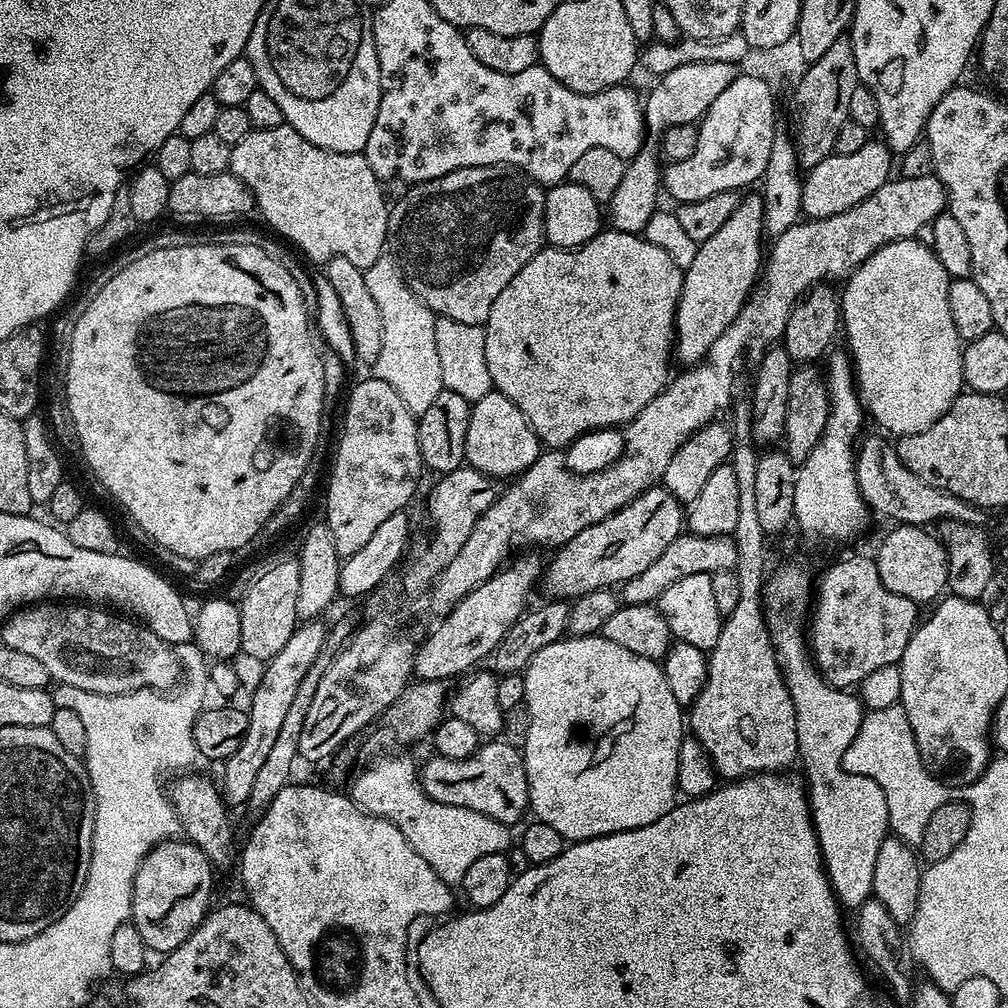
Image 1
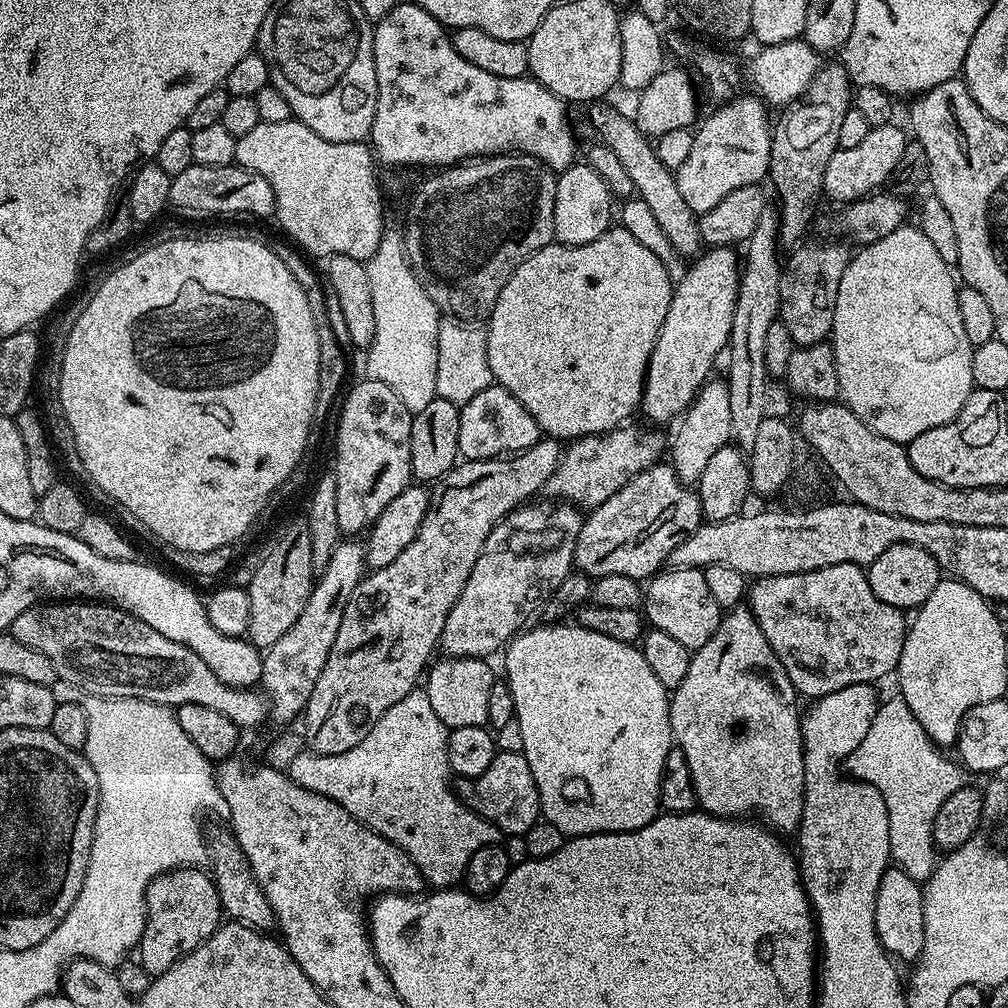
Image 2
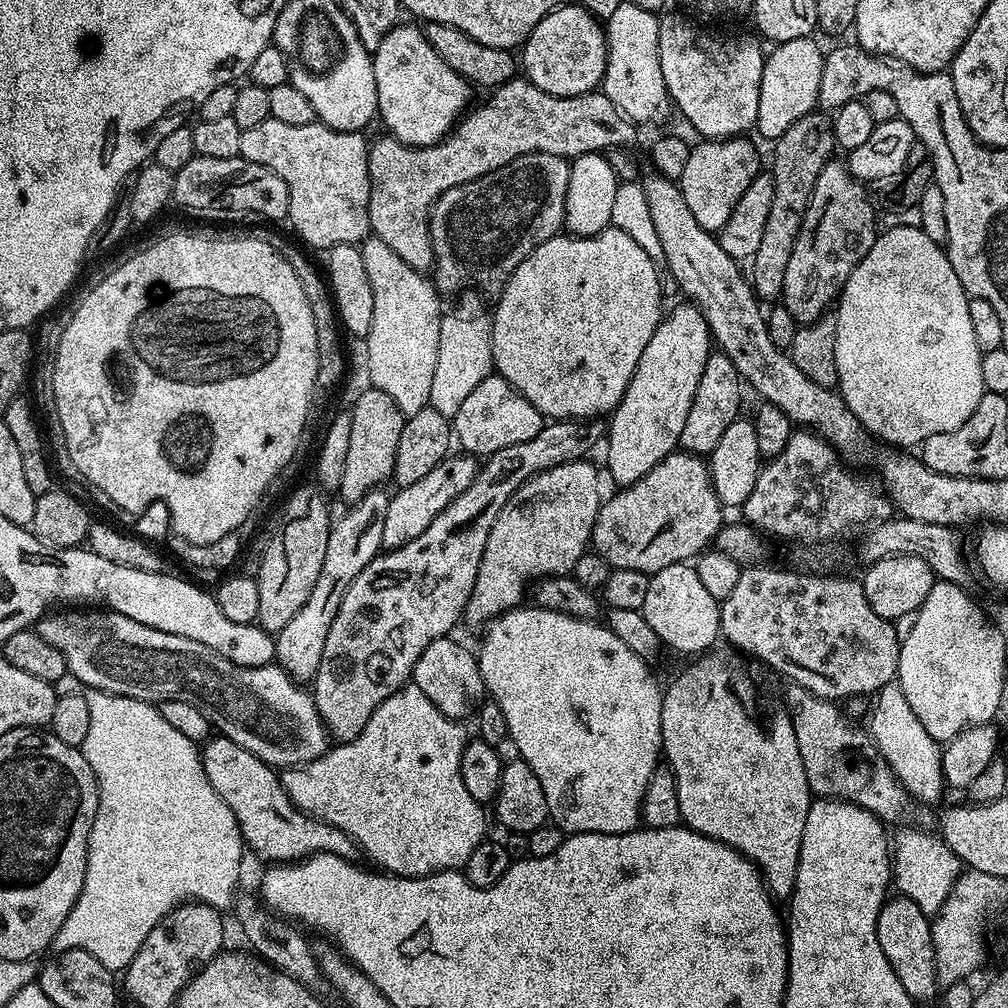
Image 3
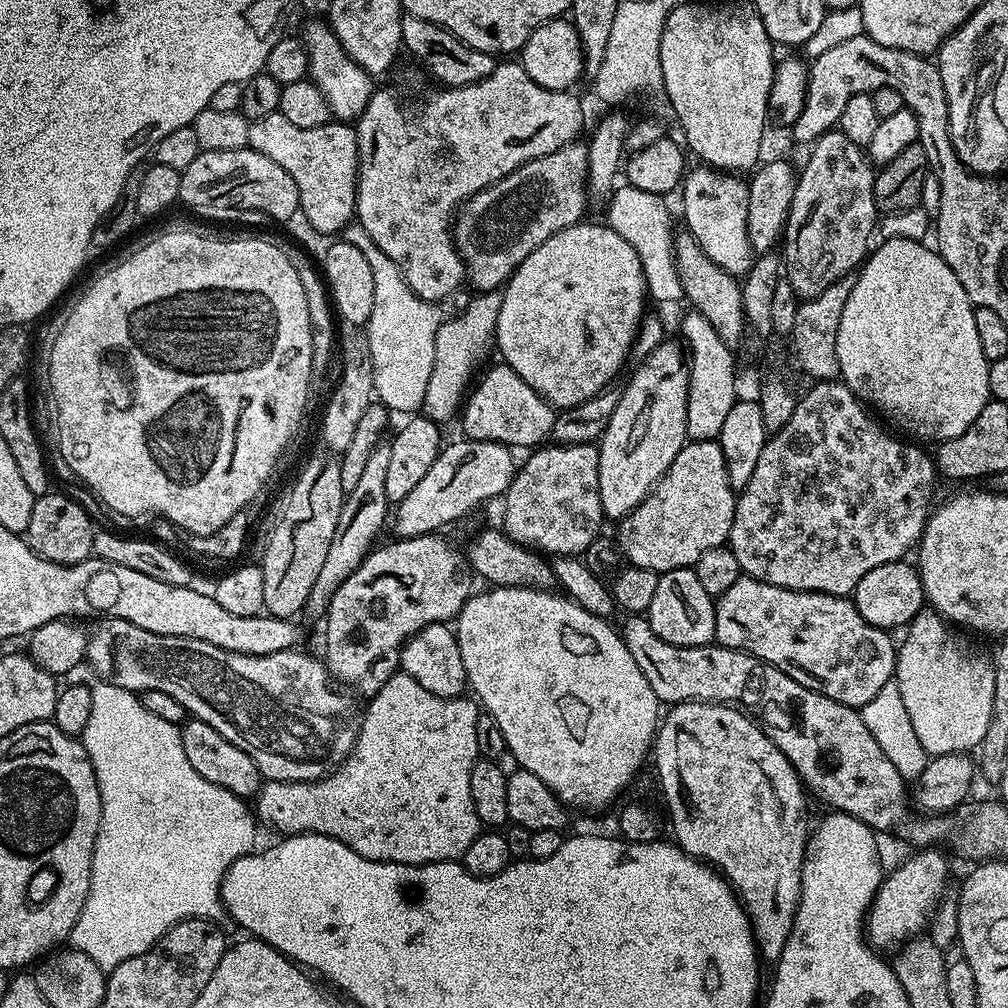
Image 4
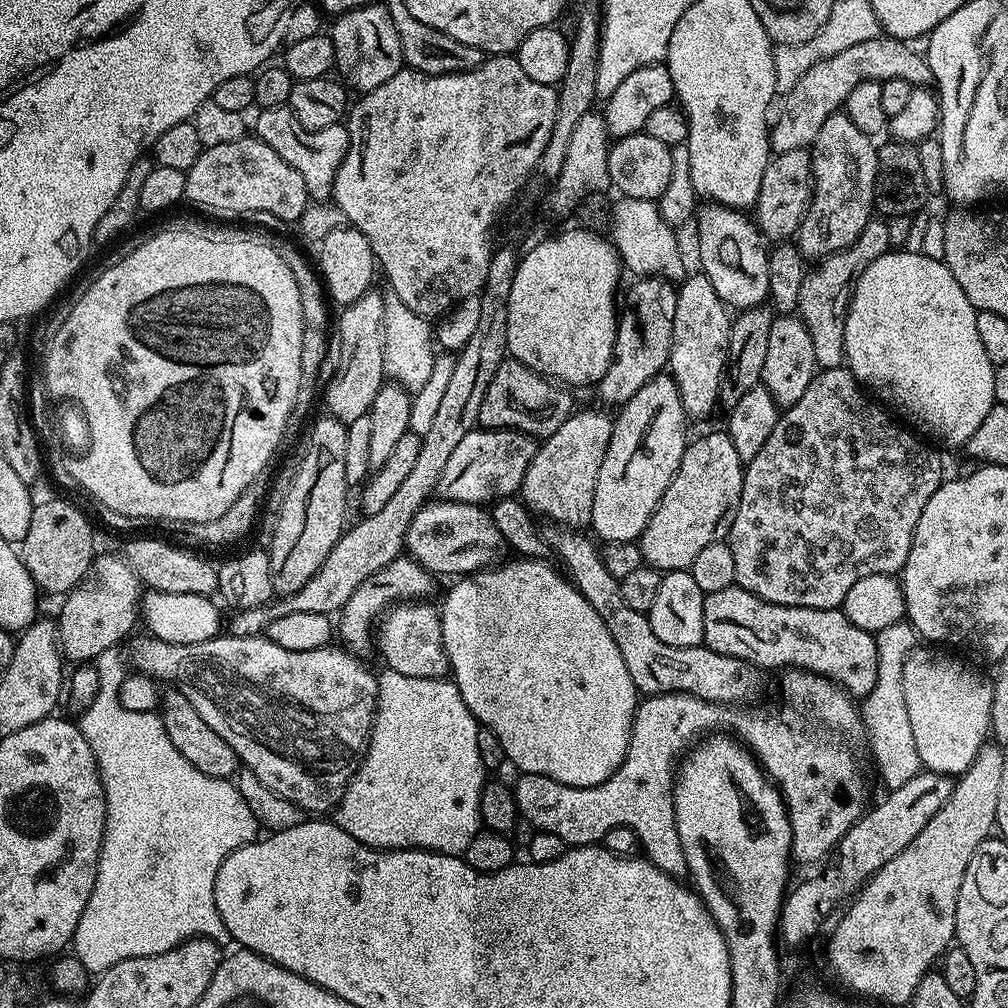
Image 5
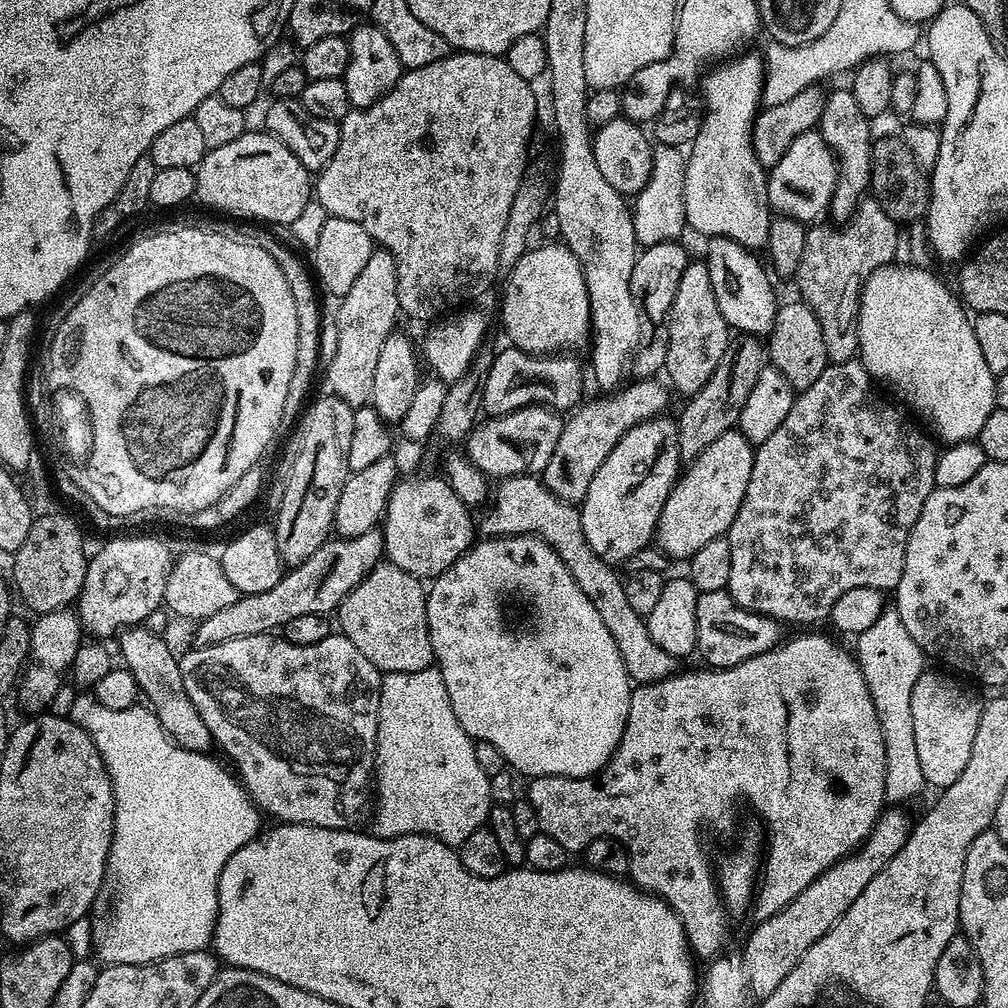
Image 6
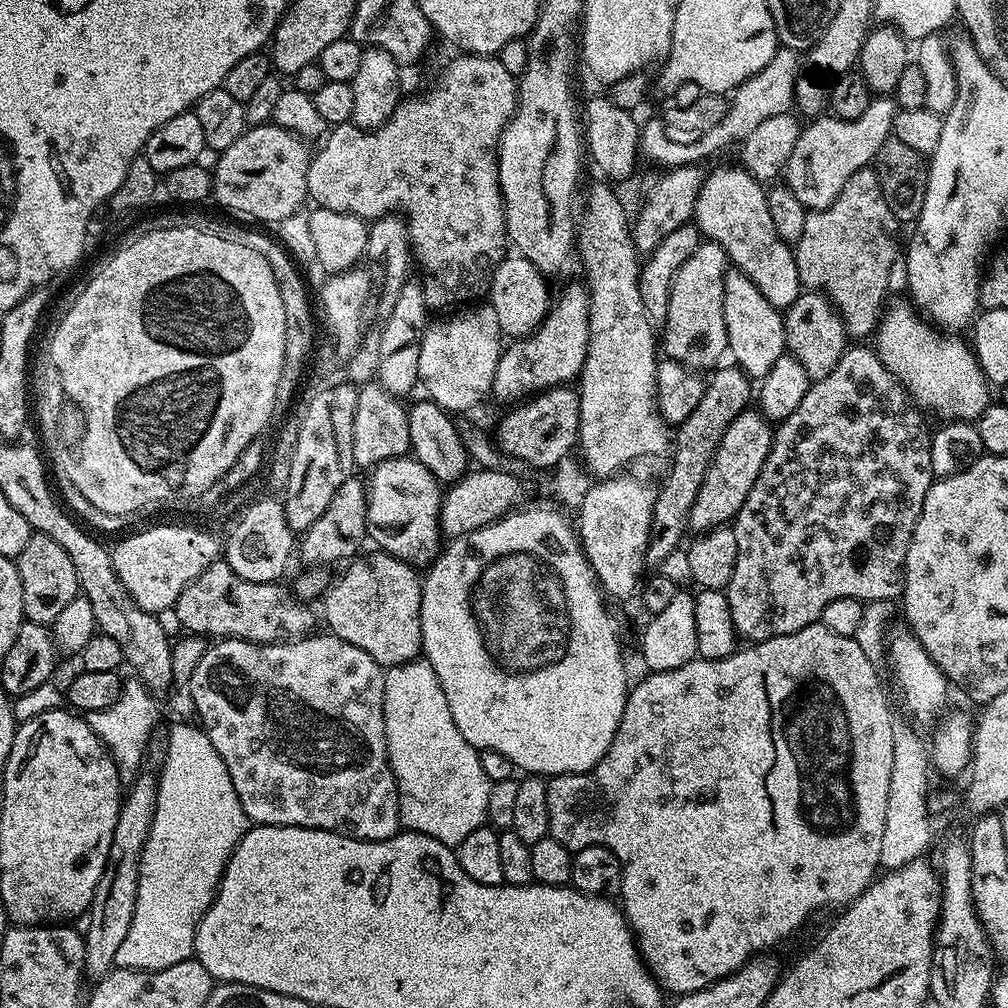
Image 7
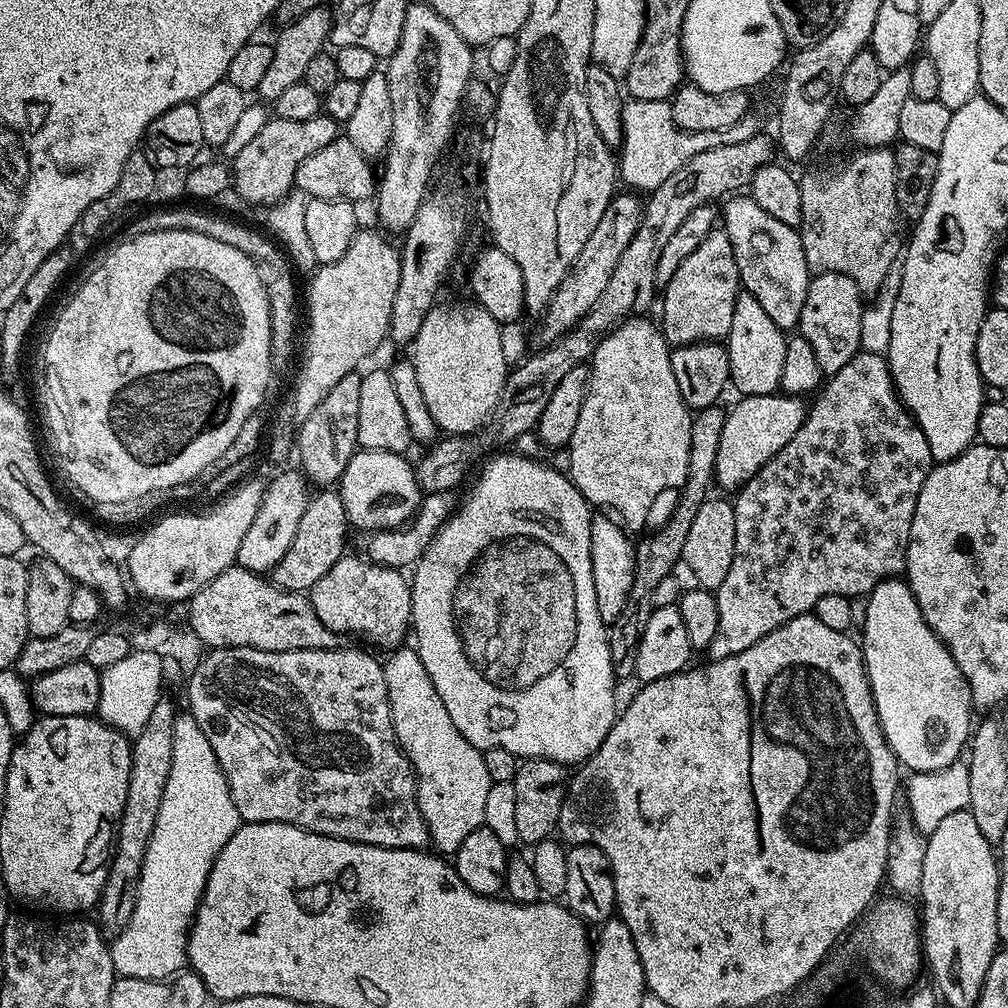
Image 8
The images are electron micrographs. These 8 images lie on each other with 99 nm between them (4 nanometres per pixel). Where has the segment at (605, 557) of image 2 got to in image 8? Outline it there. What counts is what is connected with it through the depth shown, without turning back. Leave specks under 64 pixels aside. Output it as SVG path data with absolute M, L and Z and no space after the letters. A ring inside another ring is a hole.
M740 396L737 401L732 409L727 409L724 417L714 477L717 485L731 490L743 488L747 480L754 478L754 474L758 474L758 470L762 470L762 466L766 466L766 462L770 462L794 434L798 434L802 422L808 417L805 401L799 396Z

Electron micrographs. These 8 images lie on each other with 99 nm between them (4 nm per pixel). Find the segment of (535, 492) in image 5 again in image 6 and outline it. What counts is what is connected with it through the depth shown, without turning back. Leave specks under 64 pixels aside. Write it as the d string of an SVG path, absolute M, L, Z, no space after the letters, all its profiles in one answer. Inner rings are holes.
M656 378L637 379L632 382L636 384L629 383L611 394L601 395L601 400L589 399L581 403L565 419L562 438L558 440L558 446L542 473L544 485L555 496L573 502L583 501L586 490L590 490L590 481L594 479L594 474L598 474L598 466L606 462L610 450L614 450L624 432L633 428L639 420L649 420L669 411L669 385L664 382L659 384L658 381Z

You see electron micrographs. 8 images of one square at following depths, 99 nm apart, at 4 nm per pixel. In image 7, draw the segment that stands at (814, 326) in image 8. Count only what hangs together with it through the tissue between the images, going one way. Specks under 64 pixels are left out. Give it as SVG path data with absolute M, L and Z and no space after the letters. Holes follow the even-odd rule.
M815 290L801 291L800 297L795 300L783 313L784 333L786 334L785 349L798 362L802 362L803 369L812 380L821 380L838 366L842 354L850 344L850 337L844 323L836 310L835 304Z

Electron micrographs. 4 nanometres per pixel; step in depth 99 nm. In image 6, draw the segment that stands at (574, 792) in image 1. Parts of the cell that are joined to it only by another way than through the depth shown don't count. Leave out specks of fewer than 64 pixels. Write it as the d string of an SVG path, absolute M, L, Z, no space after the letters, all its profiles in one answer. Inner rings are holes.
M527 534L481 539L473 543L467 552L462 553L452 568L435 577L427 593L426 618L434 664L440 669L442 682L446 682L446 694L450 694L450 706L454 706L458 722L462 722L462 730L466 730L466 734L472 737L473 741L485 740L490 742L490 746L498 746L505 765L521 777L524 775L524 778L595 776L601 771L616 753L620 739L624 737L633 685L622 662L622 654L618 654L618 646L614 646L614 638L610 638L610 630L606 630L606 622L602 622L598 610L594 610L594 602L586 598L586 594L582 592L570 570L566 570L562 558L555 550L540 536Z

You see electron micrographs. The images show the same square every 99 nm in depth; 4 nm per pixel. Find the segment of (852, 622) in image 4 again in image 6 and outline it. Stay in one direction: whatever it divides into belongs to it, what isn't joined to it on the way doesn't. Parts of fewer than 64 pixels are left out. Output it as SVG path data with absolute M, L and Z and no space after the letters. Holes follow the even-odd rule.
M727 590L699 593L696 598L696 621L696 646L699 655L704 655L704 660L708 663L705 665L709 669L733 668L746 662L746 658L766 654L782 640L782 625L779 620L771 620L769 616L738 606Z

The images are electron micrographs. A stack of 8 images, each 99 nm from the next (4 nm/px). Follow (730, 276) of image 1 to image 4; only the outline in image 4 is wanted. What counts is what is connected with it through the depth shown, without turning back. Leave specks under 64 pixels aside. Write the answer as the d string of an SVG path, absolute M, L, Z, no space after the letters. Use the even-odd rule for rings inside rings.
M666 338L649 356L639 361L640 366L629 378L628 385L623 385L618 407L610 417L610 426L606 426L598 441L598 490L602 510L609 521L619 522L629 516L666 475L674 458L678 458L678 450L682 450L689 441L686 430L688 361L685 349L677 341L676 344L672 338Z

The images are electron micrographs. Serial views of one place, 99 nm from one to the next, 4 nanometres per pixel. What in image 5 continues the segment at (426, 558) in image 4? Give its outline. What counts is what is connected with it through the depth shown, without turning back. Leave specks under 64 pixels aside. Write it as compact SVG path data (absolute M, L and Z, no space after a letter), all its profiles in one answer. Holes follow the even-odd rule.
M402 554L394 562L390 562L382 570L375 572L354 594L338 613L338 640L353 656L367 657L368 651L374 648L374 629L381 619L382 613L393 602L420 602L432 592L433 573L427 572L418 561L411 556Z

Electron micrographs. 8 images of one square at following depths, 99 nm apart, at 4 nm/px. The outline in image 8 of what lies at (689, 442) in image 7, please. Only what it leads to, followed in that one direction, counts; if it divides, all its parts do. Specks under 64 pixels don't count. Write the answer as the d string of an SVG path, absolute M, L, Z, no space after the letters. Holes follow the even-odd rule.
M720 406L699 409L692 418L690 432L690 466L688 477L683 488L679 489L680 501L672 512L668 524L664 524L649 540L644 540L635 545L636 565L634 566L634 586L630 586L630 598L626 602L626 610L610 625L608 645L612 655L614 674L621 680L632 680L636 674L638 662L638 646L646 624L650 622L650 614L656 603L656 591L662 586L665 578L672 575L674 566L682 558L682 546L686 546L686 534L694 522L694 514L698 514L698 506L709 499L708 487L713 487L716 474L716 455L718 442L724 425L725 409Z

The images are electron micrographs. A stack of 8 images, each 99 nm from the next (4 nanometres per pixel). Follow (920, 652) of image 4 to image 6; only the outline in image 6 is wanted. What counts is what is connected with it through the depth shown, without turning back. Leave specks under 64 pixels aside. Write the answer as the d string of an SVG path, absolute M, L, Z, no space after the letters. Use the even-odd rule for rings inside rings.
M926 670L918 682L914 682L910 710L913 711L914 742L918 745L925 785L932 787L933 784L936 790L943 790L958 782L958 774L962 774L966 762L970 762L981 707L981 701L976 701L958 681L940 672Z

